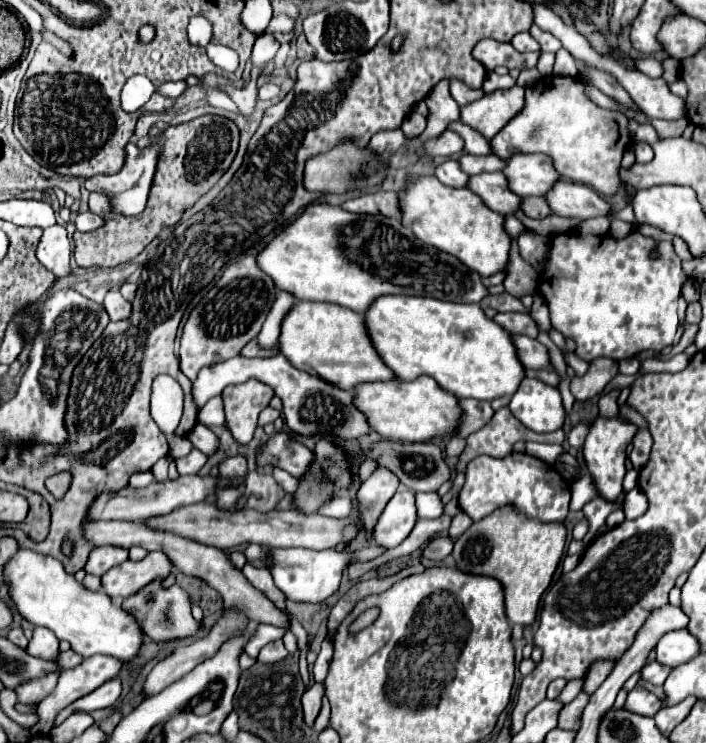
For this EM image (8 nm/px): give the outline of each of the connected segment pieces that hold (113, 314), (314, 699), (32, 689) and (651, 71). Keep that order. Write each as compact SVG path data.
M111 289L107 295L105 295L105 303L103 303L105 311L109 313L111 319L127 319L129 313L131 313L131 303L127 299L121 297L121 293L117 289Z
M315 683L313 687L309 687L305 693L303 693L303 717L305 717L305 723L309 727L313 727L315 723L315 717L319 715L319 709L321 709L321 697L323 697L325 689L323 689L323 683Z
M49 673L49 677L37 677L37 681L27 681L15 691L17 699L21 703L39 703L41 699L45 699L45 695L49 695L55 689L57 679L59 673Z
M653 57L633 59L633 63L635 63L635 67L637 67L641 73L645 73L645 75L649 75L649 77L661 77L661 75L663 75L661 63L659 63L657 59L653 59Z

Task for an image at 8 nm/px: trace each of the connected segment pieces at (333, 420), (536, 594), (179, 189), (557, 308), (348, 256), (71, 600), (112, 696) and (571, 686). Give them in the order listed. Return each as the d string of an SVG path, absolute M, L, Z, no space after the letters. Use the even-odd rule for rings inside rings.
M277 353L267 359L247 359L247 357L233 357L229 361L221 361L217 365L205 367L197 373L193 381L193 399L197 407L203 407L207 399L219 395L227 385L245 383L249 379L263 381L265 385L275 389L275 395L283 401L283 415L285 423L293 433L301 435L337 435L339 439L357 439L369 433L369 425L365 415L353 405L353 397L349 391L333 387L323 379L309 375L305 371L295 369L289 361Z
M495 509L489 517L475 521L459 539L455 539L453 557L461 571L489 575L501 581L505 589L505 607L511 623L531 625L543 591L549 587L553 573L563 557L567 539L565 523L541 525L521 517L517 509Z
M201 115L189 123L167 127L159 137L162 152L157 161L157 173L149 191L147 207L143 213L125 217L111 211L111 201L103 193L91 192L89 209L105 218L101 228L91 232L75 231L75 257L79 267L117 267L121 263L137 257L157 235L159 231L179 223L183 211L193 205L193 183L213 185L229 169L237 145L239 129L233 121L221 115Z
M565 231L551 239L547 263L541 269L537 291L547 301L553 327L575 341L577 357L587 363L597 357L621 361L635 357L641 351L661 353L663 347L673 345L679 327L677 299L681 297L681 289L687 279L689 277L685 275L681 259L673 251L671 241L655 243L651 237L645 237L639 231L629 233L625 239L615 239L611 235L579 235L575 231ZM651 251L657 251L659 259L653 259Z
M315 201L307 205L305 211L287 225L279 235L275 235L259 253L257 265L267 273L279 291L287 291L303 301L327 301L347 307L355 313L365 313L365 309L379 295L419 295L435 297L451 303L479 303L489 295L487 287L481 283L481 275L473 273L467 265L457 261L449 253L441 253L431 245L425 245L409 233L395 217L383 215L357 215L341 209L339 205L329 205L325 201Z
M19 547L17 553L5 563L3 575L17 613L31 625L47 627L59 639L69 641L77 655L91 657L95 653L103 653L121 661L131 661L137 657L143 631L135 617L117 607L107 593L87 591L75 581L73 575L65 573L57 559Z
M115 677L115 679L107 681L105 685L101 685L99 689L95 689L93 693L77 699L77 701L71 703L69 707L65 707L65 709L55 717L53 727L61 725L73 711L87 711L87 713L91 713L91 711L97 711L97 709L107 709L107 707L111 707L111 705L119 699L119 695L121 695L121 681L119 681L119 677Z
M577 679L567 681L565 689L563 689L563 691L561 691L561 695L559 695L559 701L561 701L561 703L571 703L571 701L579 695L581 687L583 687L583 683L581 683L581 681L577 681Z

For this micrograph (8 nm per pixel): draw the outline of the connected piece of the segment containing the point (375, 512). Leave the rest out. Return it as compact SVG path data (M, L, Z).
M375 469L373 475L363 481L359 489L359 503L355 509L355 519L367 529L373 531L381 511L389 503L389 499L395 495L399 487L399 481L395 481L395 473L389 473L389 469Z

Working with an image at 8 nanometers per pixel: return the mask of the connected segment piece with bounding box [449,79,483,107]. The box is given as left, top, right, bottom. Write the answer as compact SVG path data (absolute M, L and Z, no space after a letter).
M449 79L449 89L451 89L451 97L457 101L459 107L469 105L471 101L483 97L483 89L471 89L469 85L465 85L463 81L457 81L457 79Z

